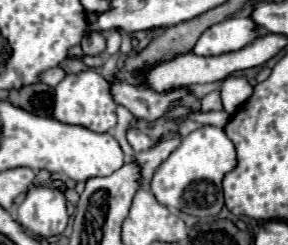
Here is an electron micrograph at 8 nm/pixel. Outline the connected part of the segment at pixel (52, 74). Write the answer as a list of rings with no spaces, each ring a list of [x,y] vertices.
[[[49,68],[49,70],[45,70],[43,74],[39,74],[39,82],[47,84],[47,86],[51,86],[51,88],[55,88],[63,78],[65,78],[65,72],[63,72],[61,68]]]

